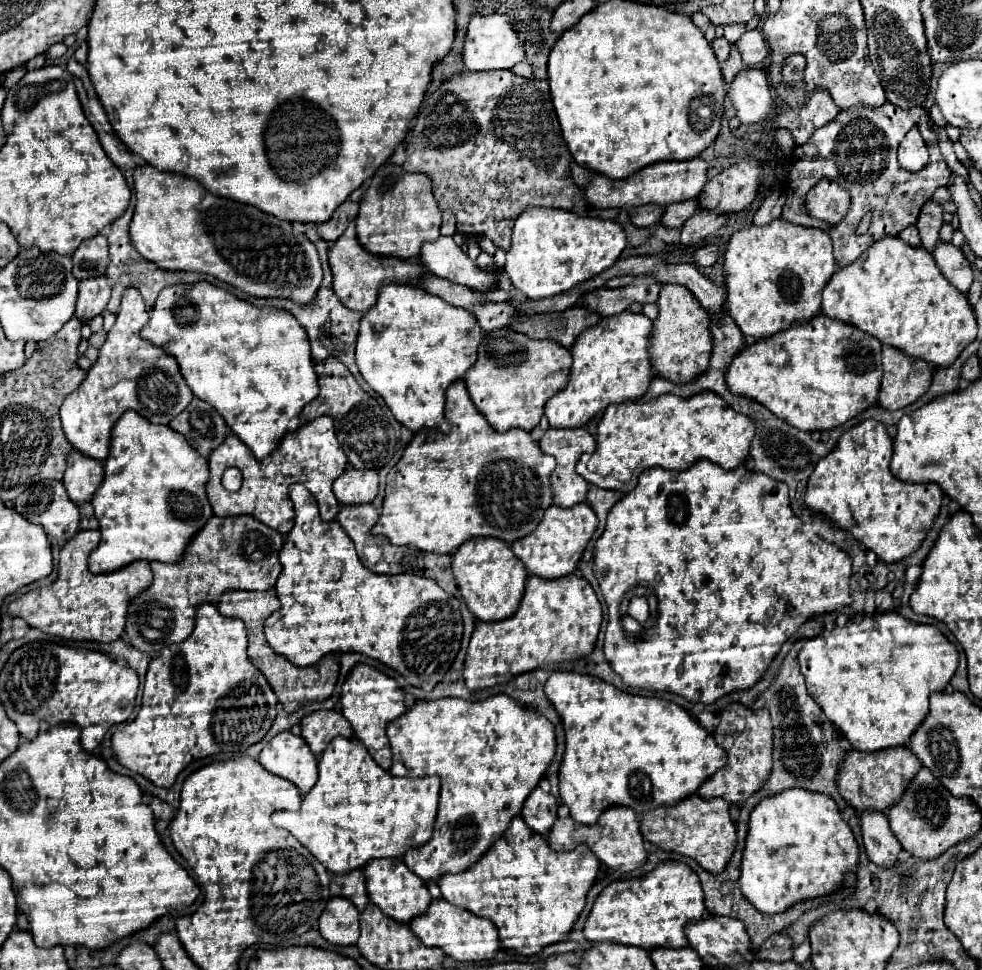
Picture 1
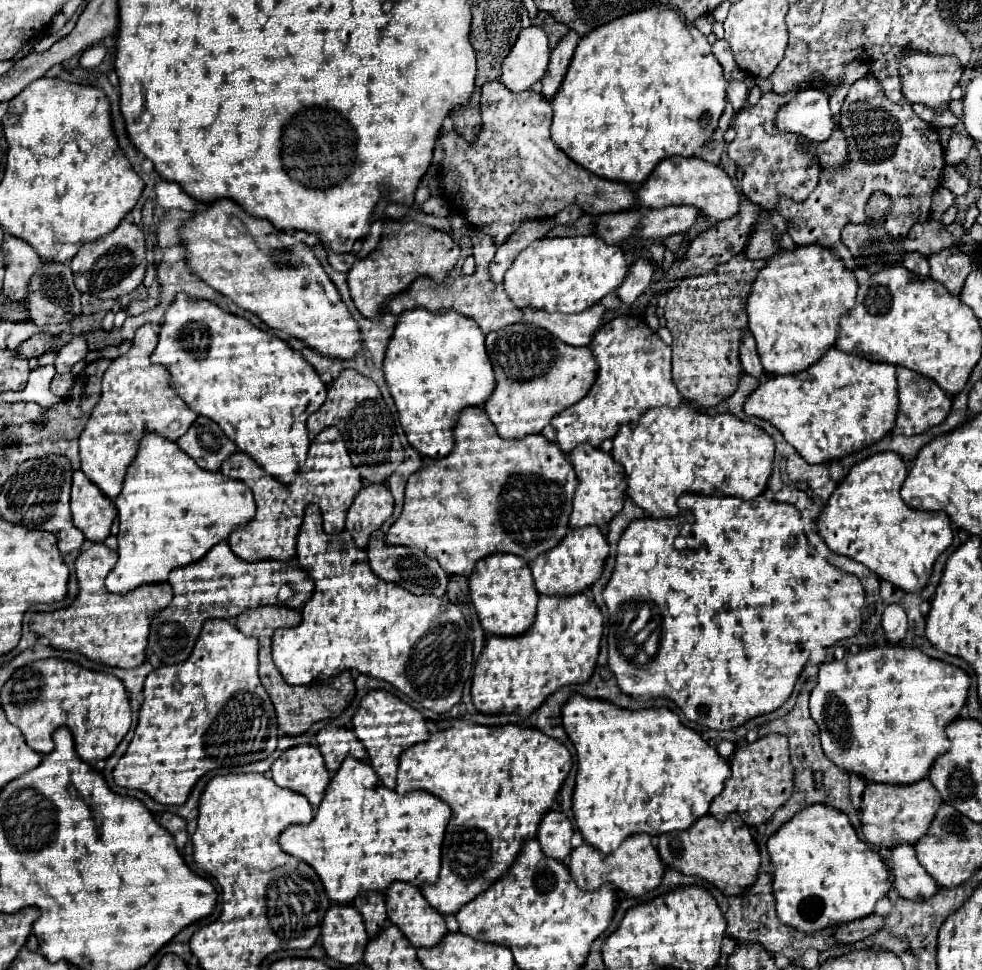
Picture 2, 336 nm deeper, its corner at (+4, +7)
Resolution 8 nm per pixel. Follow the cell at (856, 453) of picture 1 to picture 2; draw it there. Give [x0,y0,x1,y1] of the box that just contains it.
[818,453,952,593]

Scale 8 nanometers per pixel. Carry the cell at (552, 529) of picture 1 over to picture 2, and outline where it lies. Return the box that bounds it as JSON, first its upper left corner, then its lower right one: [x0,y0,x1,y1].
[530,527,610,597]

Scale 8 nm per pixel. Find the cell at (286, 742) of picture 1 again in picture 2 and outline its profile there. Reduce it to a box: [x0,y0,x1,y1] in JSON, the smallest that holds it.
[272,745,330,807]

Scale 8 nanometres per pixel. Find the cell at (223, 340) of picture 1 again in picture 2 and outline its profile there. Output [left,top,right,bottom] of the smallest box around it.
[150,293,326,485]

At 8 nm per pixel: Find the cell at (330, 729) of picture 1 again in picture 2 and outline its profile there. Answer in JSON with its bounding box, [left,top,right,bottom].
[316,729,366,773]

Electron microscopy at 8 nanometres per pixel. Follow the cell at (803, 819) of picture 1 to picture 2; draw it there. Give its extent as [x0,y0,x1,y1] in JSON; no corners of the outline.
[768,805,892,933]

